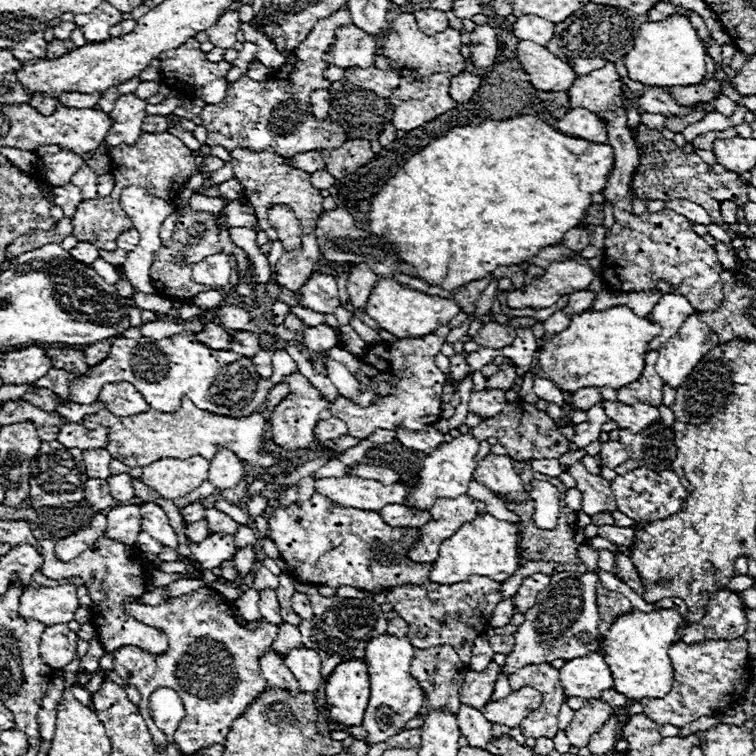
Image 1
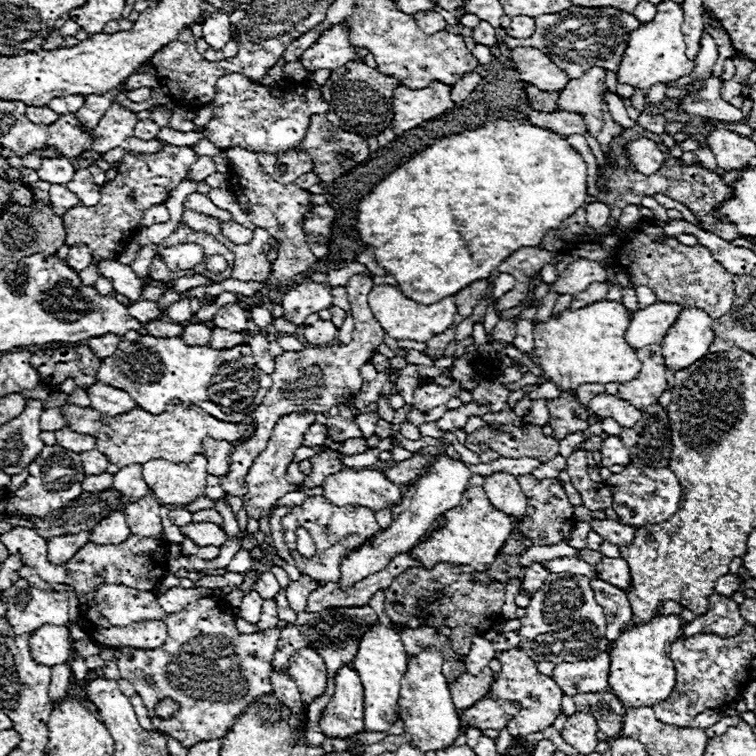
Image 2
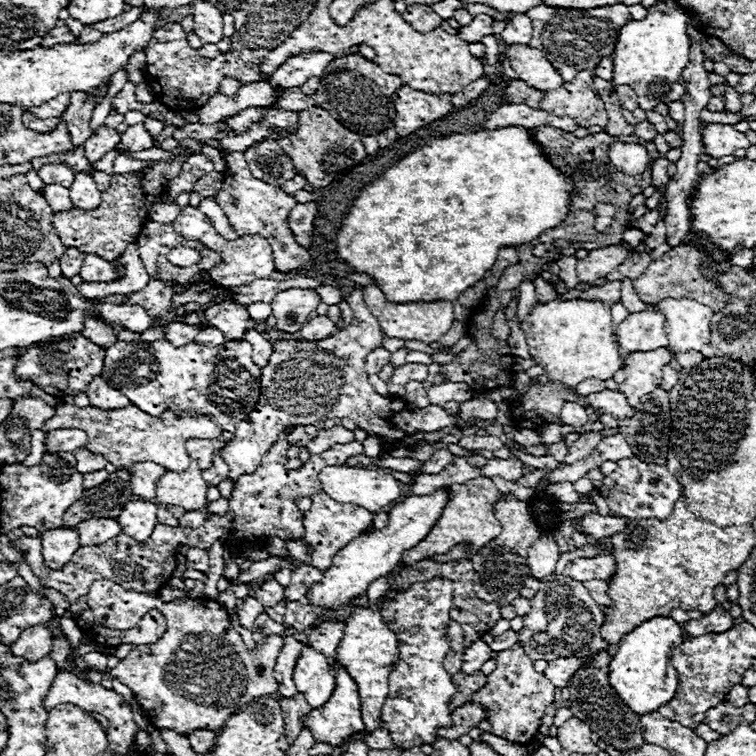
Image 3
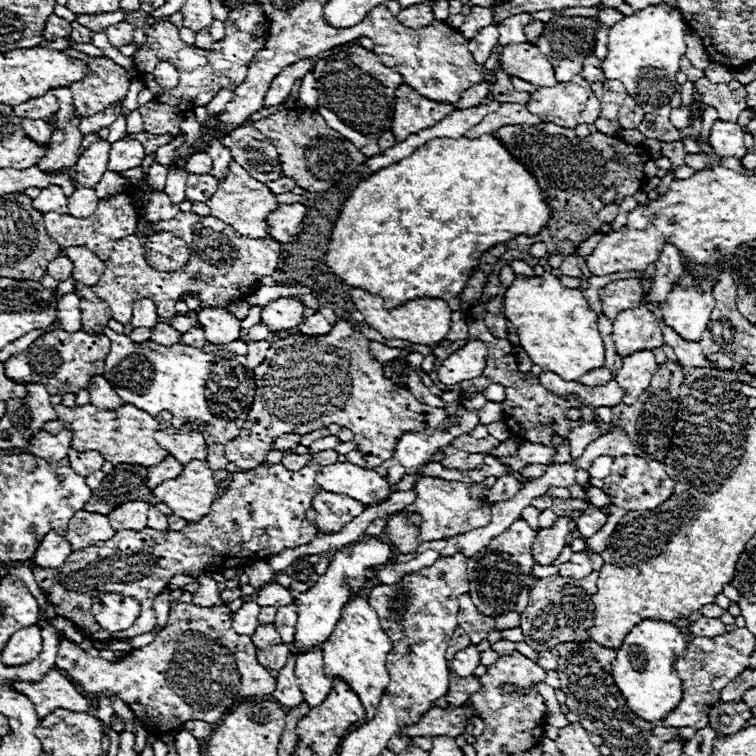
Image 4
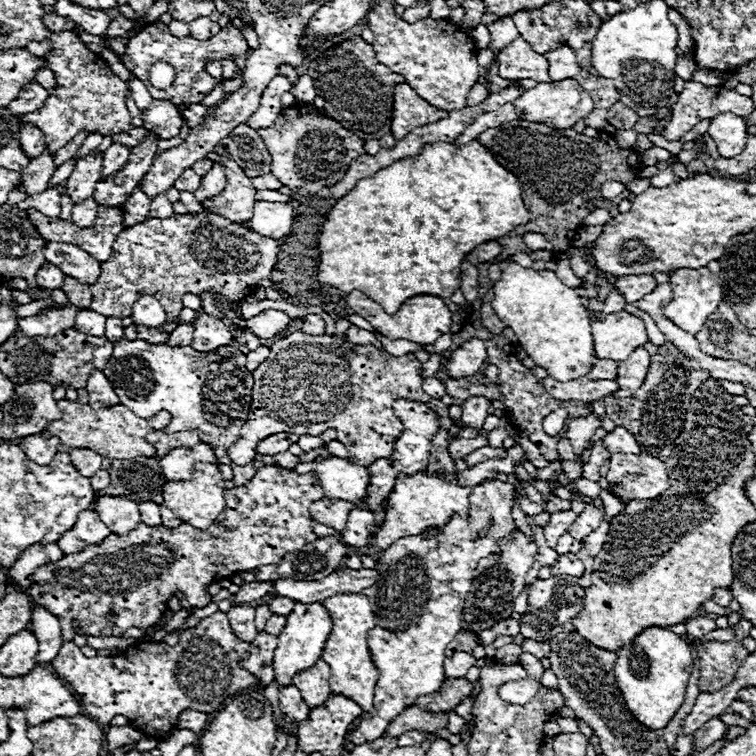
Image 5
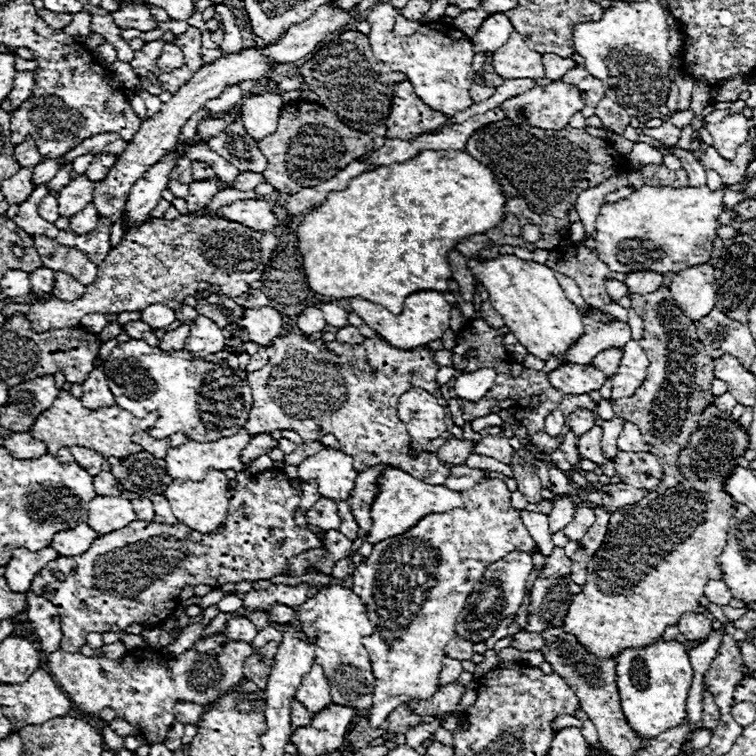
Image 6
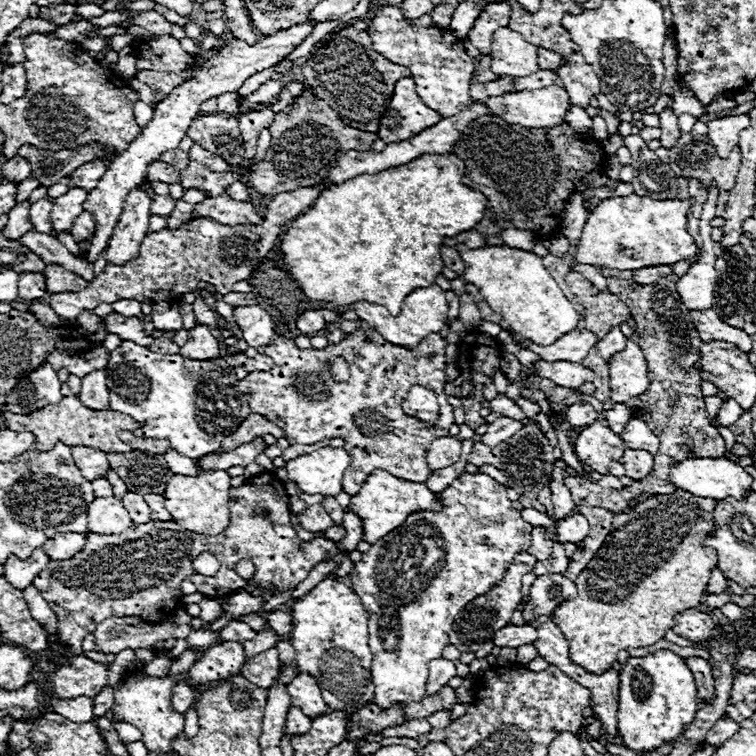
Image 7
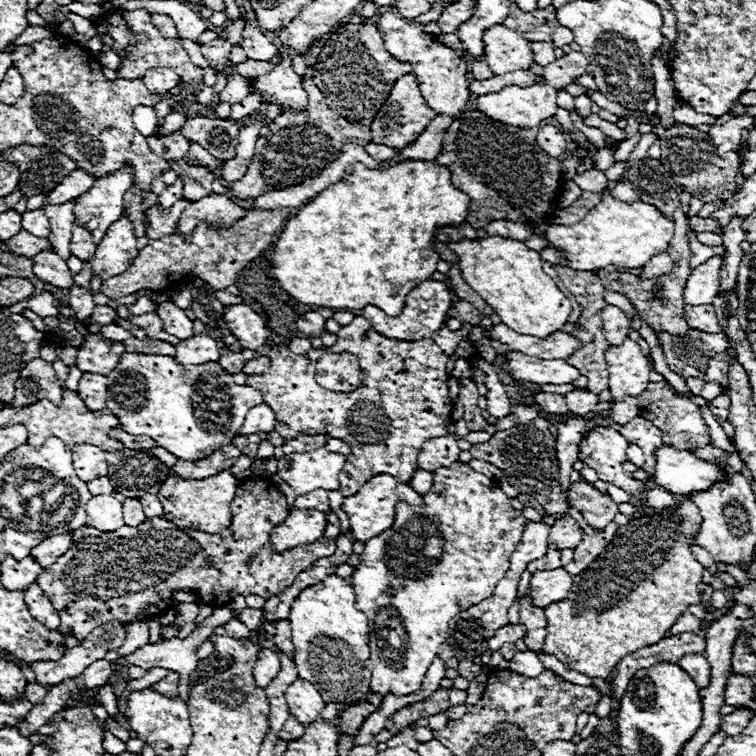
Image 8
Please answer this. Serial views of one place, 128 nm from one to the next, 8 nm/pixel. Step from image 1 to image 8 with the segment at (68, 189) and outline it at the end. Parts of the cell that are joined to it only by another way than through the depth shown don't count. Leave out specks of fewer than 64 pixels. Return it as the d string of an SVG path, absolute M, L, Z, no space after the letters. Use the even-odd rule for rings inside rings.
M26 210L22 214L22 228L36 234L36 236L44 236L48 238L50 234L50 224L48 224L48 218L44 216L44 210Z

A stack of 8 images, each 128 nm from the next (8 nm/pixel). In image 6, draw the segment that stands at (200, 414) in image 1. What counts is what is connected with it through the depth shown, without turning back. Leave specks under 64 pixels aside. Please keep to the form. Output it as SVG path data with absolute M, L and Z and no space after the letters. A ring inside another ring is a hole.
M62 390L56 404L52 408L44 410L36 418L36 422L32 424L28 434L34 436L36 440L42 440L50 454L54 454L62 446L84 446L84 448L90 448L94 452L100 452L102 456L126 458L126 456L132 456L136 452L142 452L142 448L138 444L134 444L130 440L130 436L140 432L140 430L148 430L150 426L154 426L156 420L158 420L156 412L148 414L148 418L144 418L144 420L136 420L130 412L124 412L122 408L116 408L116 406L100 408L100 410L88 410L82 406L80 398L74 398L70 392Z

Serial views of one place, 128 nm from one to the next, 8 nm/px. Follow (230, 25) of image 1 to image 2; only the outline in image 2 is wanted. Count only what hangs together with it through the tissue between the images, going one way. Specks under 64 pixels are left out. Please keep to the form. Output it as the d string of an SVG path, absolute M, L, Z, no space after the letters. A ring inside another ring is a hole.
M216 10L212 12L204 24L202 24L202 32L204 32L204 40L210 48L224 48L224 44L230 40L230 22L228 22L228 14Z

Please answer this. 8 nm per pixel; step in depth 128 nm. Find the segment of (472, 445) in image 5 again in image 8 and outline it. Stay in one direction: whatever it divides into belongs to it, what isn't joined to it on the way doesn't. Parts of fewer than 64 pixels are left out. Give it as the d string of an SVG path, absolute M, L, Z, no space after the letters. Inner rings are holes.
M442 436L436 440L428 440L424 444L424 448L418 454L416 464L422 470L434 472L436 468L454 464L458 460L458 454L460 454L460 448L456 444L456 438L454 436Z

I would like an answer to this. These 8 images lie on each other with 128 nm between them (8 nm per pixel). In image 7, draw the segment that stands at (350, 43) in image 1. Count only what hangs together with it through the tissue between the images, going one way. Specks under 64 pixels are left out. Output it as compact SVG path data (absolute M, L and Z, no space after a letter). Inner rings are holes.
M270 108L244 112L244 114L240 114L238 122L240 122L240 134L242 134L242 140L244 140L244 150L246 150L244 162L240 164L240 170L246 170L256 156L258 134L260 134L260 130L268 128L274 122L274 112Z

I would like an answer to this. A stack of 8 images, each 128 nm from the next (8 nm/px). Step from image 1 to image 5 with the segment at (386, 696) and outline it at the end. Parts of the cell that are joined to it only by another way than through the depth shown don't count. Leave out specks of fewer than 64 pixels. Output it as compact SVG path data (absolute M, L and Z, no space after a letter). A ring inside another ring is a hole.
M336 594L322 600L322 604L332 618L332 632L328 634L324 652L320 656L324 662L330 664L330 688L334 694L342 694L354 700L364 712L370 712L374 688L378 682L378 670L370 660L372 656L366 642L368 630L374 628L372 606L364 594Z

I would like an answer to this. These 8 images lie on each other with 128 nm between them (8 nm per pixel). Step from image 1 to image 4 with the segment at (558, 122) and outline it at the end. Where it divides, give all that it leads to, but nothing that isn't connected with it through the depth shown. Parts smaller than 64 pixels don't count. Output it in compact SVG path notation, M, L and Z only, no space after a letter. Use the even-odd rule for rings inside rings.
M502 104L500 110L484 116L484 120L476 126L472 126L468 132L466 132L466 138L468 140L474 140L474 138L480 138L484 134L490 134L494 132L496 128L502 128L502 126L508 126L508 124L540 124L542 120L538 116L532 116L528 110L526 110L526 104Z

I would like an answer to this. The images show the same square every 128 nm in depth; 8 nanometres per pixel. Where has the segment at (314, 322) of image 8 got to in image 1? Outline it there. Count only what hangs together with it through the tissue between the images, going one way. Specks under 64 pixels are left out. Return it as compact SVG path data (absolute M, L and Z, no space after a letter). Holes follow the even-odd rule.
M318 324L318 326L310 326L302 332L302 338L304 338L304 346L322 354L330 348L334 348L338 344L338 334L334 328L326 326L326 324Z

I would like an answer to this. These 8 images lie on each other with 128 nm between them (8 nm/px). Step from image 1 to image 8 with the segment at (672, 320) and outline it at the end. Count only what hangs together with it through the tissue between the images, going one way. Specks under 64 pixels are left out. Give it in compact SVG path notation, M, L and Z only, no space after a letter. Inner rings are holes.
M502 322L494 324L488 330L484 326L474 326L472 332L468 334L468 342L474 344L480 340L480 336L498 340L498 342L506 344L510 350L518 350L528 356L540 356L542 360L558 360L558 358L566 360L580 346L580 340L572 338L566 332L552 332L546 338L536 338L536 336L518 334Z

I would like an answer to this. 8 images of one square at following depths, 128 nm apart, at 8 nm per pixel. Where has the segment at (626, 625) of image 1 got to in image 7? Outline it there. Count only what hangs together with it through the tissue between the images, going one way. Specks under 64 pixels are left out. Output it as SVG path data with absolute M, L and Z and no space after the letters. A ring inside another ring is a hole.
M656 650L644 658L630 658L620 672L618 734L634 752L652 752L676 740L698 712L698 690L684 658L670 650Z

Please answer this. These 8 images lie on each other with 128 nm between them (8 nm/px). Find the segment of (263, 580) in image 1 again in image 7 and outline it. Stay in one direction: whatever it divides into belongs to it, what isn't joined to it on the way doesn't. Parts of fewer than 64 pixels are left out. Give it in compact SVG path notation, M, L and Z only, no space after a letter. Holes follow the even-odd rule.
M282 610L270 612L266 620L268 620L270 628L272 628L278 636L286 636L288 632L292 632L292 616L290 616L288 612L282 612Z

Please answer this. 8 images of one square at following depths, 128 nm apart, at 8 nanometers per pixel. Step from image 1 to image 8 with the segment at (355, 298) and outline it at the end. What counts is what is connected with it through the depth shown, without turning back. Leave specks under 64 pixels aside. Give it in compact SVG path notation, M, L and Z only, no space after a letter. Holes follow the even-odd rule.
M356 316L348 326L342 326L338 332L338 340L330 348L316 348L304 356L292 354L284 344L276 344L270 348L260 348L260 354L266 354L272 360L272 368L264 376L248 376L248 386L260 388L264 394L264 402L276 408L276 430L280 436L296 438L300 432L306 434L326 434L330 438L340 438L352 448L352 456L348 456L344 472L340 476L340 492L344 496L356 494L372 476L384 472L394 476L394 480L408 482L412 472L418 470L416 456L426 440L446 434L446 426L452 424L452 400L448 398L448 374L446 362L454 354L456 346L470 334L472 324L462 324L460 330L452 332L447 327L436 331L436 336L428 340L418 340L416 344L408 344L406 340L388 340L376 332L362 316ZM324 352L352 352L358 356L360 366L366 374L366 384L360 386L352 394L332 392L316 384L316 362Z

